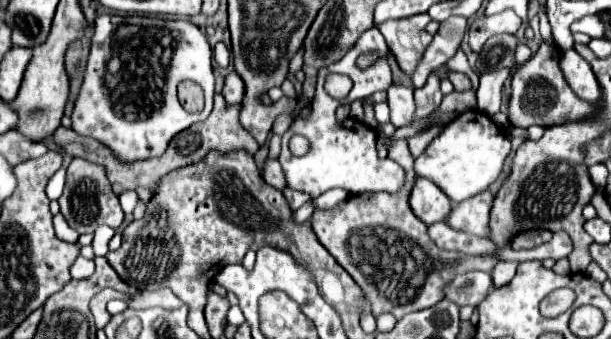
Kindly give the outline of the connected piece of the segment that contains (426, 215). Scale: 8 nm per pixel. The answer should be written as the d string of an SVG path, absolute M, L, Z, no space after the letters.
M416 178L412 194L410 194L410 206L412 212L424 222L424 224L434 224L444 220L450 210L452 202L450 198L430 180L426 178Z

